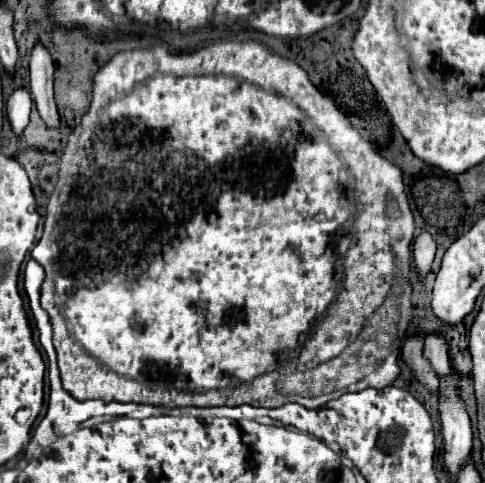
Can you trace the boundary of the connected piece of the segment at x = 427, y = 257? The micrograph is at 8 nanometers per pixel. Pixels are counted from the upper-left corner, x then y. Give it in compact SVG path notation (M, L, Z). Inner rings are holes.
M421 232L413 242L413 262L415 262L415 274L423 282L431 270L435 258L435 240L429 232Z

